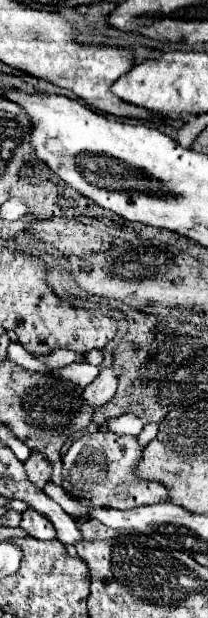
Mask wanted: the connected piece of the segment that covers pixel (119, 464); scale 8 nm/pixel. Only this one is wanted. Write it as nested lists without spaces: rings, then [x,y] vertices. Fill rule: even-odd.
[[[98,430],[76,440],[62,456],[62,487],[73,497],[92,507],[130,510],[142,504],[156,504],[168,500],[168,490],[158,482],[144,482],[136,478],[136,464],[142,456],[134,436],[116,436]]]

